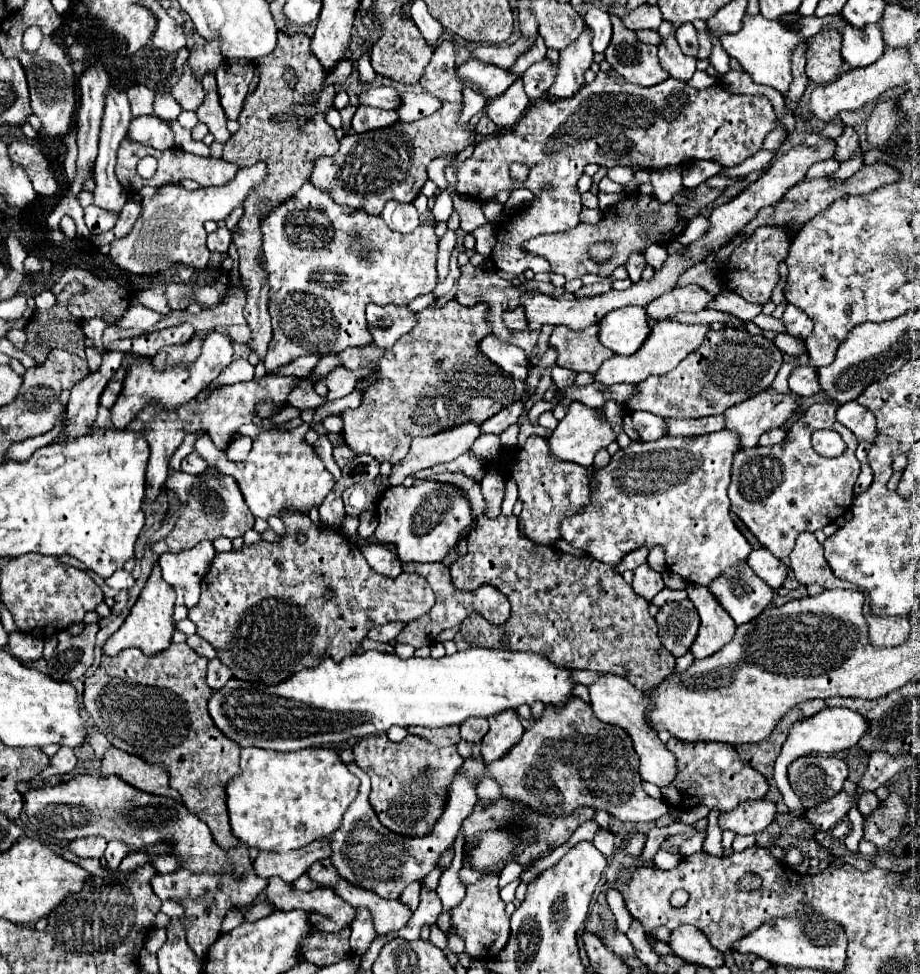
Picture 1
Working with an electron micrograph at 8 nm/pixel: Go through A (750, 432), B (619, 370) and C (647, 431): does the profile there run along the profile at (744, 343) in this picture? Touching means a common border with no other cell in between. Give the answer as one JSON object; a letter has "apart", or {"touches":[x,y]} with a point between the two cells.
{"A":{"touches":[747,399]},"B":{"touches":[679,363]},"C":{"touches":[649,412]}}

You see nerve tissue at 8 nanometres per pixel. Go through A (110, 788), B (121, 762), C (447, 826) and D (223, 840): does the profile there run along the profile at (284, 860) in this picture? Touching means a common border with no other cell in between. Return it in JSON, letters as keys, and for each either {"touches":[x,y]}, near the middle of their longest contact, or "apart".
{"A":{"touches":[257,874]},"B":"apart","C":{"touches":[329,846]},"D":"apart"}

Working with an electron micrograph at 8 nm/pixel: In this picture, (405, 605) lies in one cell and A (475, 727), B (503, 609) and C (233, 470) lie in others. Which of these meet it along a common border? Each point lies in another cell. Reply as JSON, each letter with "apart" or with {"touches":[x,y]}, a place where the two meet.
{"A":"apart","B":{"touches":[432,591]},"C":{"touches":[293,511]}}

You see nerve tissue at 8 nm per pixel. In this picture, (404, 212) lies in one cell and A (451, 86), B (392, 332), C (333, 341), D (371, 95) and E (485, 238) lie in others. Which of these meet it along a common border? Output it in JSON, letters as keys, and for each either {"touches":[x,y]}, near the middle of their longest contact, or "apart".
{"A":{"touches":[393,200]},"B":"apart","C":{"touches":[396,230]},"D":"apart","E":"apart"}

